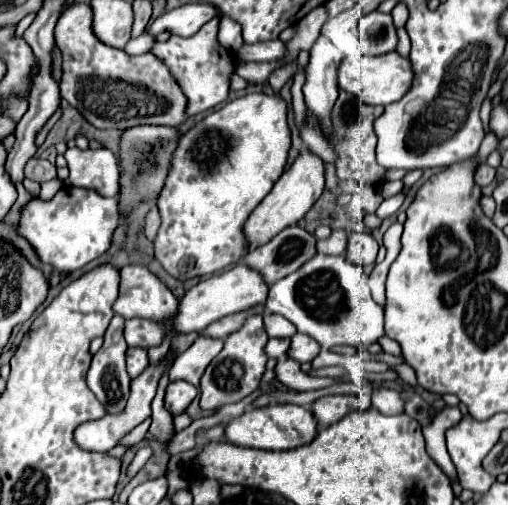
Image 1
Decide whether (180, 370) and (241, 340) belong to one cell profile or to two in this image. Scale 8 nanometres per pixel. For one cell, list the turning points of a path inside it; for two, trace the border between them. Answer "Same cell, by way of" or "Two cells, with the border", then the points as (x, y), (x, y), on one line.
Two cells, with the border (199, 388), (200, 379), (206, 367), (212, 362), (212, 359), (216, 358), (216, 355), (220, 354), (220, 351), (224, 348), (225, 339)

